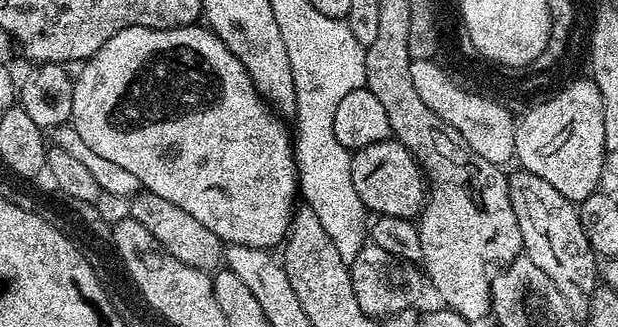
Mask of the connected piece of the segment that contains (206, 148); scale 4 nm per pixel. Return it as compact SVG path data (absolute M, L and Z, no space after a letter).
M202 24L177 26L163 30L129 26L116 32L116 36L112 36L108 40L108 44L104 44L104 48L100 48L100 52L87 58L79 70L82 71L74 78L70 122L76 128L76 132L80 132L80 140L84 140L84 144L88 144L88 148L93 148L100 156L112 160L112 164L120 164L120 168L132 172L132 176L136 176L138 185L143 191L156 196L164 196L164 200L176 204L176 208L184 208L184 212L188 212L188 216L200 220L200 224L204 224L204 228L216 232L216 236L223 244L270 250L274 248L274 245L277 247L290 233L290 219L294 217L296 199L300 194L298 165L294 162L291 127L279 115L271 111L262 95L252 84L244 64L240 64L240 60L236 56L232 56L232 52L214 35L213 30Z

